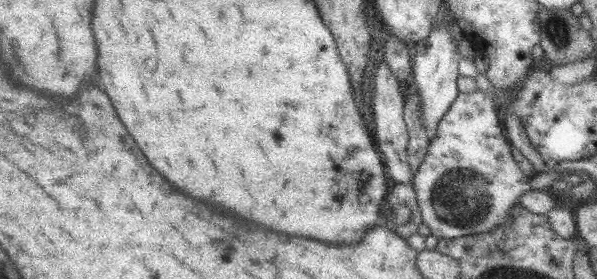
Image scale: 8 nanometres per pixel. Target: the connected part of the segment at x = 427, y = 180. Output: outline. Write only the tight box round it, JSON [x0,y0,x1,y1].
[412,93,531,239]

